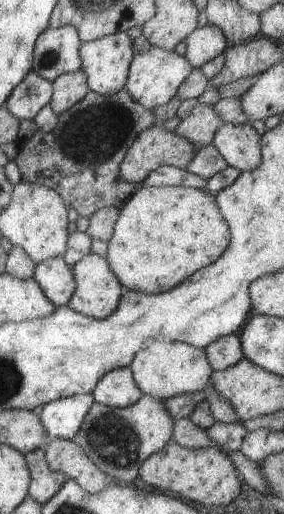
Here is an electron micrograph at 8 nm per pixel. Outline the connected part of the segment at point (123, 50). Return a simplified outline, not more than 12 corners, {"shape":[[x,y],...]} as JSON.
{"shape":[[125,32],[83,42],[80,70],[89,91],[124,89],[133,59]]}

